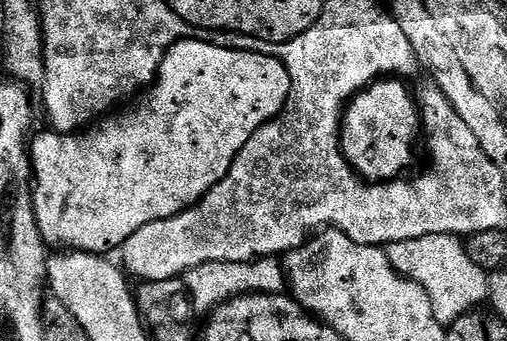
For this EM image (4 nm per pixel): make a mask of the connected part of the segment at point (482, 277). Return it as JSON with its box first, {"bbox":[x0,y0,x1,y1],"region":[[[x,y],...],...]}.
{"bbox":[385,235,490,325],"region":[[[425,235],[419,239],[409,239],[403,243],[392,243],[385,248],[388,261],[392,269],[396,269],[405,278],[416,281],[428,293],[428,301],[432,301],[432,313],[436,321],[443,325],[455,323],[462,315],[475,310],[479,305],[487,302],[490,293],[490,281],[487,272],[476,265],[468,257],[463,240],[457,235]]]}

